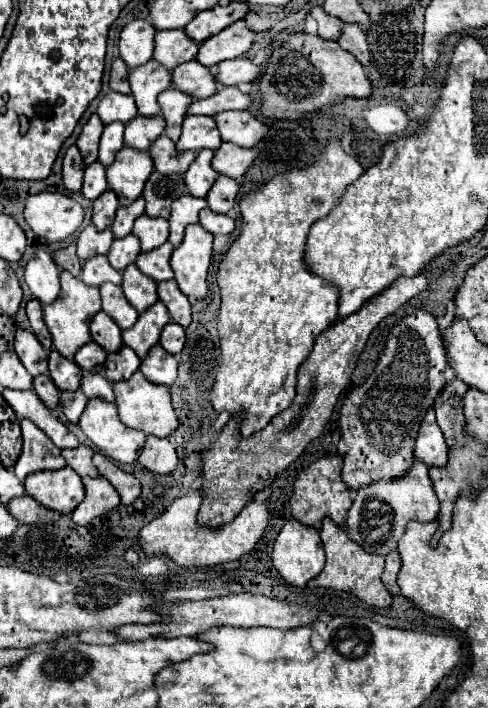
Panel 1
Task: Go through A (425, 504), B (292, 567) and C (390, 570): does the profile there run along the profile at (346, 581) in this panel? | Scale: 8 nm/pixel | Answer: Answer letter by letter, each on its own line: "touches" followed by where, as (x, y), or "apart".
A: touches (359, 544)
B: touches (324, 558)
C: touches (381, 579)

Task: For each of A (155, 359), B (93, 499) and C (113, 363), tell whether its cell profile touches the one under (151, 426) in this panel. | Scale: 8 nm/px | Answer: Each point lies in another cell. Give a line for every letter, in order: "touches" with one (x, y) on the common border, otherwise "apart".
A: touches (151, 381)
B: apart
C: touches (125, 378)

